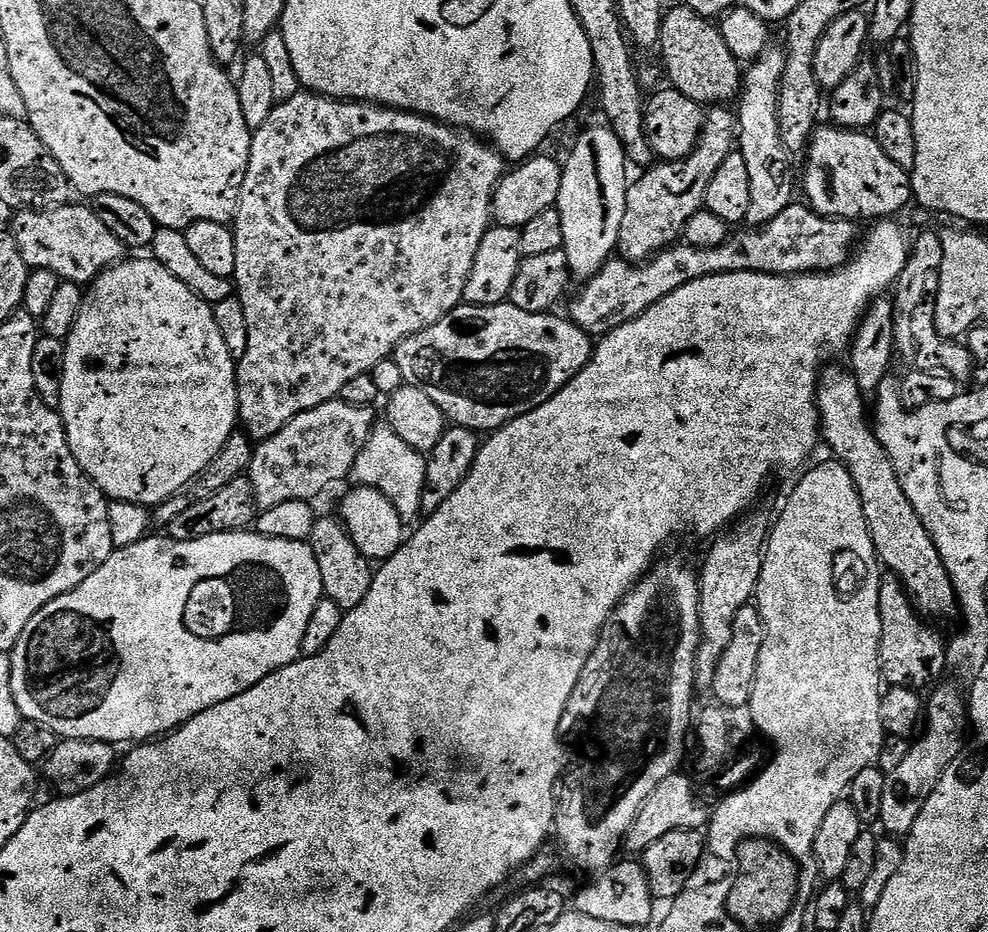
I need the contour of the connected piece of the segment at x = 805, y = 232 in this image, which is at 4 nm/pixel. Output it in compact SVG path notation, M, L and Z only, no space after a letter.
M794 202L770 222L733 231L722 246L695 248L686 242L677 242L643 262L611 258L593 277L583 281L581 288L584 289L576 297L571 297L570 319L586 335L599 338L638 318L650 310L650 306L698 278L727 272L768 272L772 276L834 272L852 259L858 244L856 228L851 220L820 216L807 203Z

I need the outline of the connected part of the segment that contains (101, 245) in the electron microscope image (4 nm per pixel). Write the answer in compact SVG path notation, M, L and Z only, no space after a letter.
M69 202L55 208L37 210L26 208L15 213L10 221L18 250L26 258L29 269L50 270L60 275L61 281L69 280L87 286L97 280L107 268L125 259L123 242L114 238L113 232L98 219L87 203Z

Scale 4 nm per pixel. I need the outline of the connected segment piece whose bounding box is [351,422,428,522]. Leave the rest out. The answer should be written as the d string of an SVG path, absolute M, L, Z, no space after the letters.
M380 422L372 429L366 446L358 454L352 467L351 479L356 480L357 485L386 494L386 498L390 498L400 517L411 522L415 516L421 515L427 465L425 453L414 450L414 446L406 446L406 442L402 442L402 438L394 434L394 430L387 422Z

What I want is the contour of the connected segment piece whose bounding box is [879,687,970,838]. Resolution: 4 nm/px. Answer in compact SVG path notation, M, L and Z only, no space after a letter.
M937 687L937 692L932 697L929 695L926 700L924 737L922 732L915 741L917 744L897 762L896 769L888 776L886 794L882 794L882 814L879 823L884 824L885 830L888 831L885 833L896 838L907 837L911 832L934 786L938 786L942 774L959 758L970 736L970 717L965 693L960 693L956 688L939 688Z

